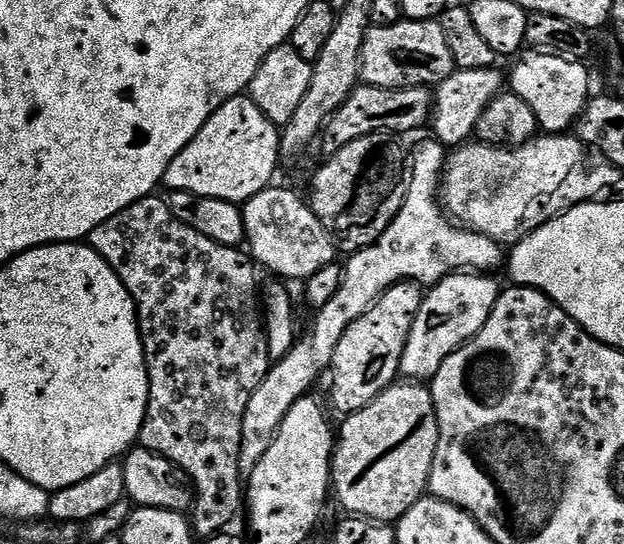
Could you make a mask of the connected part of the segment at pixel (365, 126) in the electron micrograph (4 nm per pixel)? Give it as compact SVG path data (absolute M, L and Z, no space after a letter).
M358 85L346 97L340 108L328 118L318 140L321 156L327 157L338 153L338 149L346 149L350 141L358 141L358 137L371 135L390 135L404 137L407 131L416 131L429 122L434 106L434 95L427 87L403 87L402 89L386 89Z

